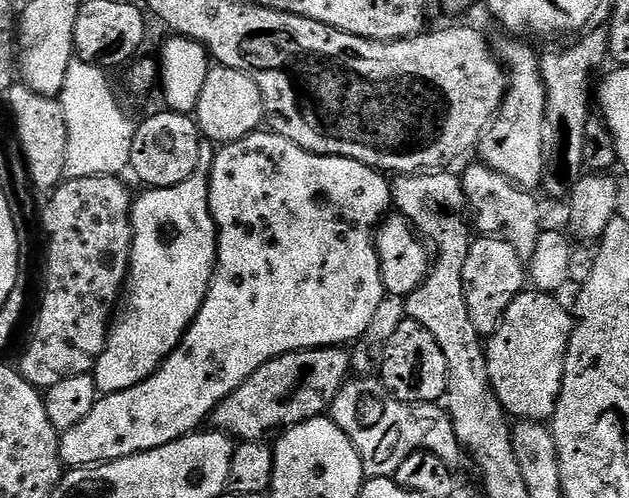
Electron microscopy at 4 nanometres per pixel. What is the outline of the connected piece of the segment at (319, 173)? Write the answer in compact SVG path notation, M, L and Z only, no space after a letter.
M259 130L240 138L231 144L221 145L214 153L214 161L210 164L208 173L210 182L210 214L218 227L218 257L214 263L214 273L210 279L210 289L204 298L196 318L188 326L181 342L169 356L144 382L132 386L128 390L107 392L92 406L92 414L84 418L72 430L61 433L58 442L58 457L67 469L87 468L93 464L107 464L120 458L128 458L132 454L140 454L148 450L156 450L160 446L168 446L168 442L178 440L181 436L189 436L199 427L202 419L209 417L214 407L232 390L236 390L264 362L289 352L299 352L305 348L333 348L335 346L350 346L365 337L372 318L381 300L388 295L382 275L376 247L376 233L379 224L387 215L392 204L392 186L383 173L370 168L366 164L356 162L343 156L318 156L315 152L296 146L288 138L269 130Z

